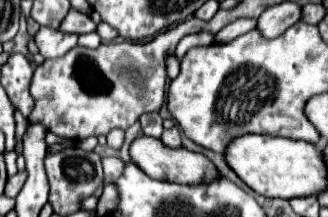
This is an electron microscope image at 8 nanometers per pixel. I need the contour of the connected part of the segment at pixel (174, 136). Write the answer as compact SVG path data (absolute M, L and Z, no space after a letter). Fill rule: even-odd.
M174 126L170 130L166 130L162 134L162 142L168 146L168 148L180 148L180 130Z

